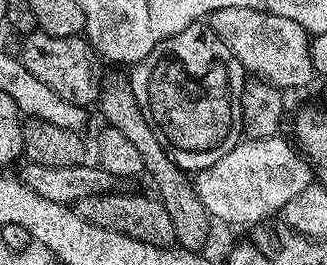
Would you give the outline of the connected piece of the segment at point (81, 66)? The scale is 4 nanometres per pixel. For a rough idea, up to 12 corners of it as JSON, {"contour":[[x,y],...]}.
{"contour":[[33,30],[22,65],[60,98],[100,95],[96,53],[82,36]]}

